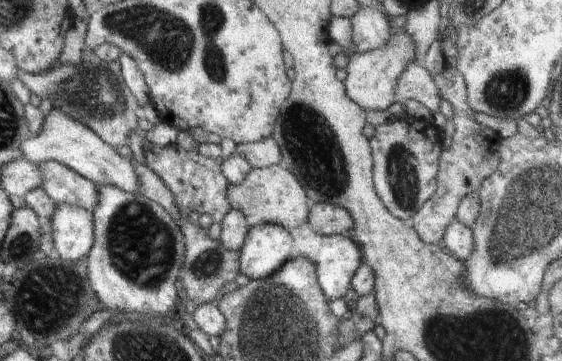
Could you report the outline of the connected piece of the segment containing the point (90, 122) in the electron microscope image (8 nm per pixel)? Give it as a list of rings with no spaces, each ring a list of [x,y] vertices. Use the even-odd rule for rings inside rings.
[[[96,57],[90,60],[82,60],[72,65],[60,65],[48,74],[26,73],[19,70],[19,80],[43,99],[50,98],[53,100],[53,106],[63,110],[68,116],[78,119],[82,124],[91,128],[106,144],[115,149],[118,146],[127,144],[127,138],[131,133],[130,130],[138,130],[138,119],[142,115],[138,103],[134,100],[133,94],[126,86],[121,75],[119,61],[102,62]]]

